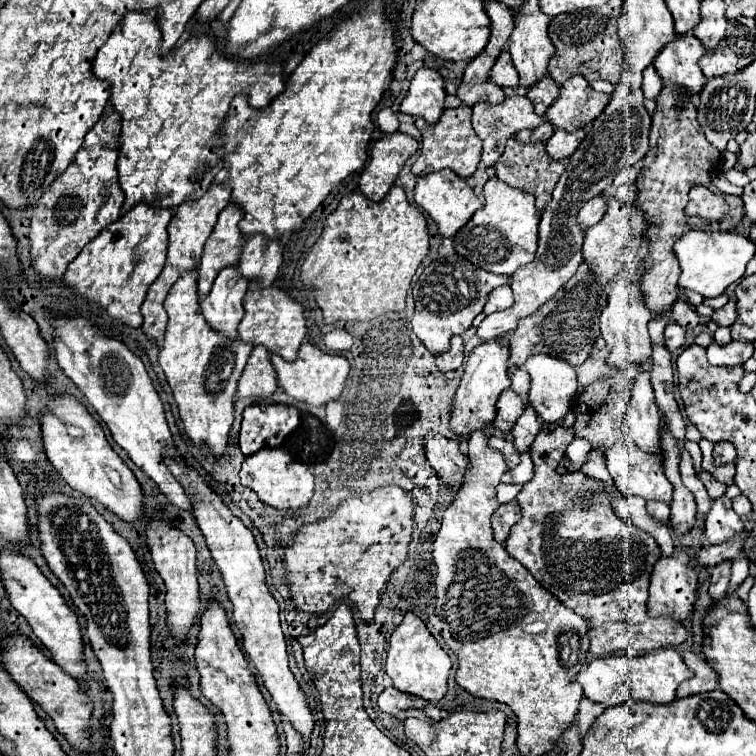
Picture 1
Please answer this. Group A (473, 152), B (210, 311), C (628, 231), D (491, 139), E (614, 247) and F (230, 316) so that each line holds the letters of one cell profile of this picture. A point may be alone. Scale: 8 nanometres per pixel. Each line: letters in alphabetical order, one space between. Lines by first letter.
A
B F
C E
D

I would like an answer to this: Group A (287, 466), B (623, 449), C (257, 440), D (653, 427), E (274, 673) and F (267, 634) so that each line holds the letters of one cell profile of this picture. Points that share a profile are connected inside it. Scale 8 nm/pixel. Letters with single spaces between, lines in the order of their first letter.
A
B
C
D
E F

